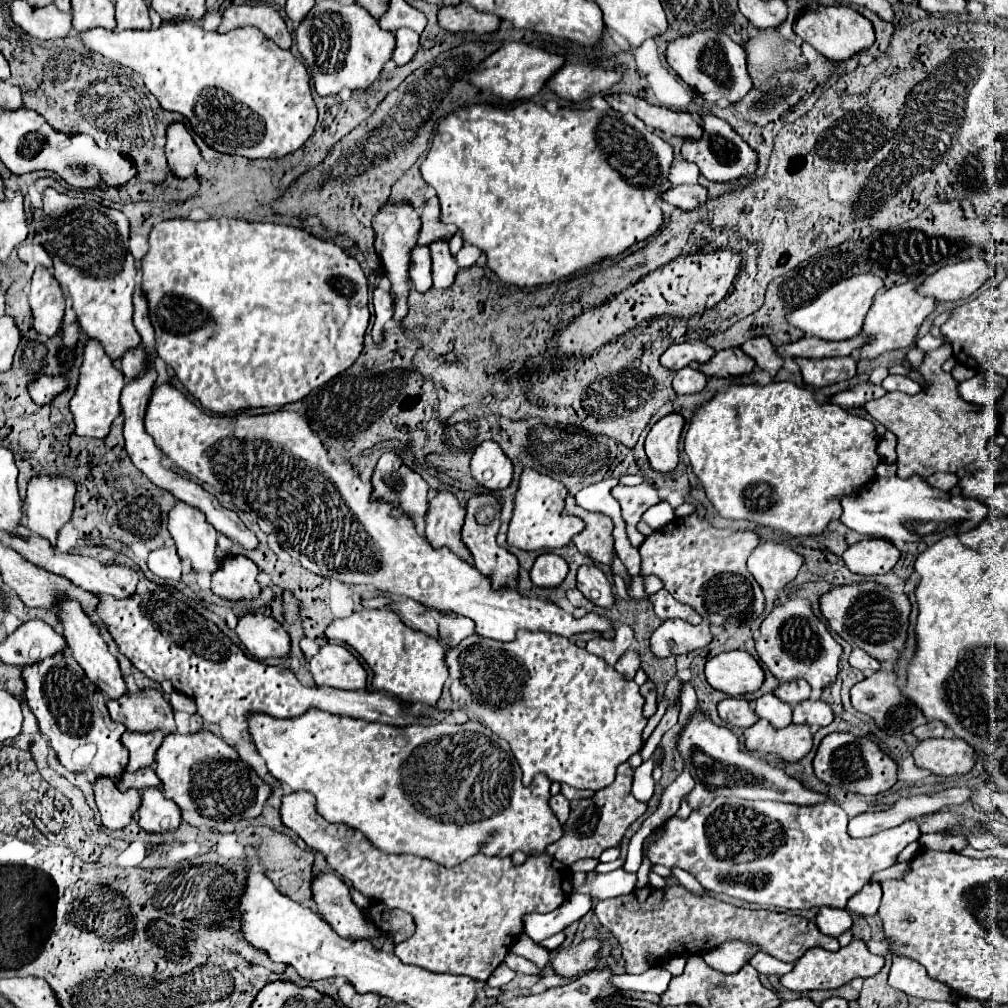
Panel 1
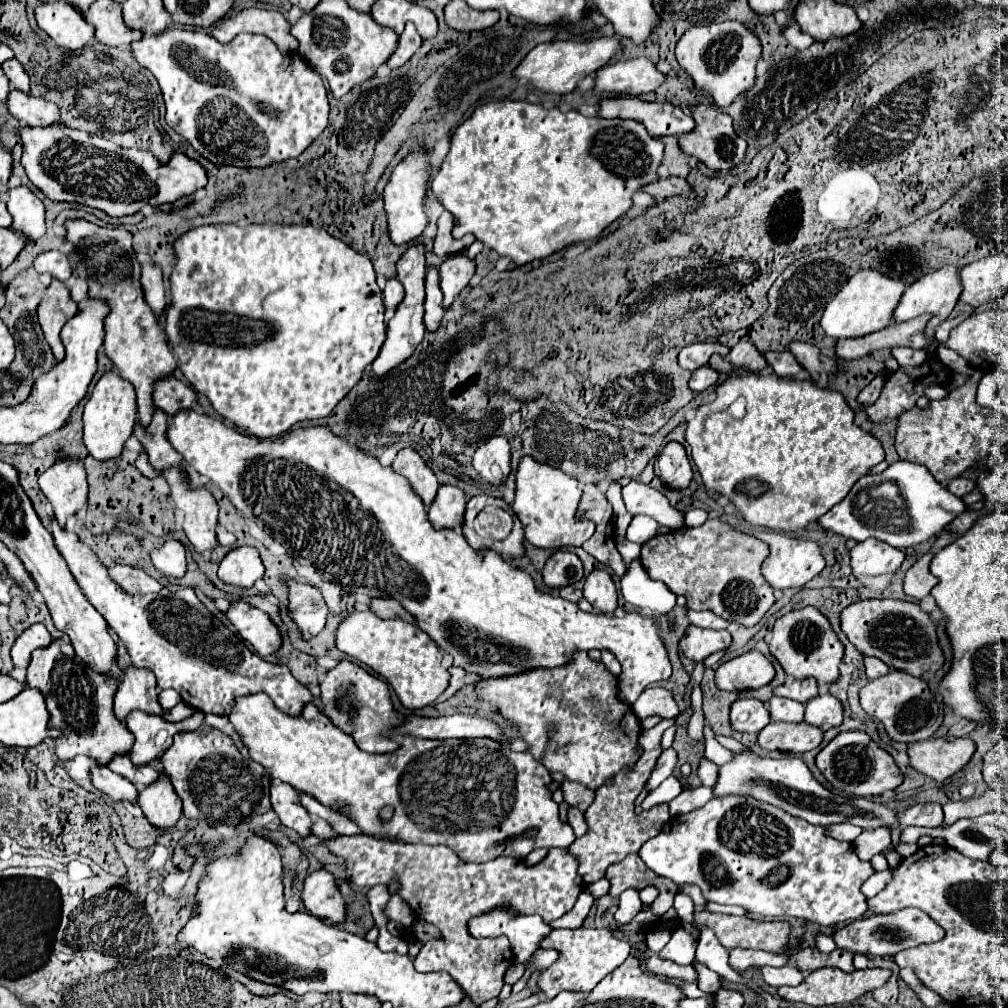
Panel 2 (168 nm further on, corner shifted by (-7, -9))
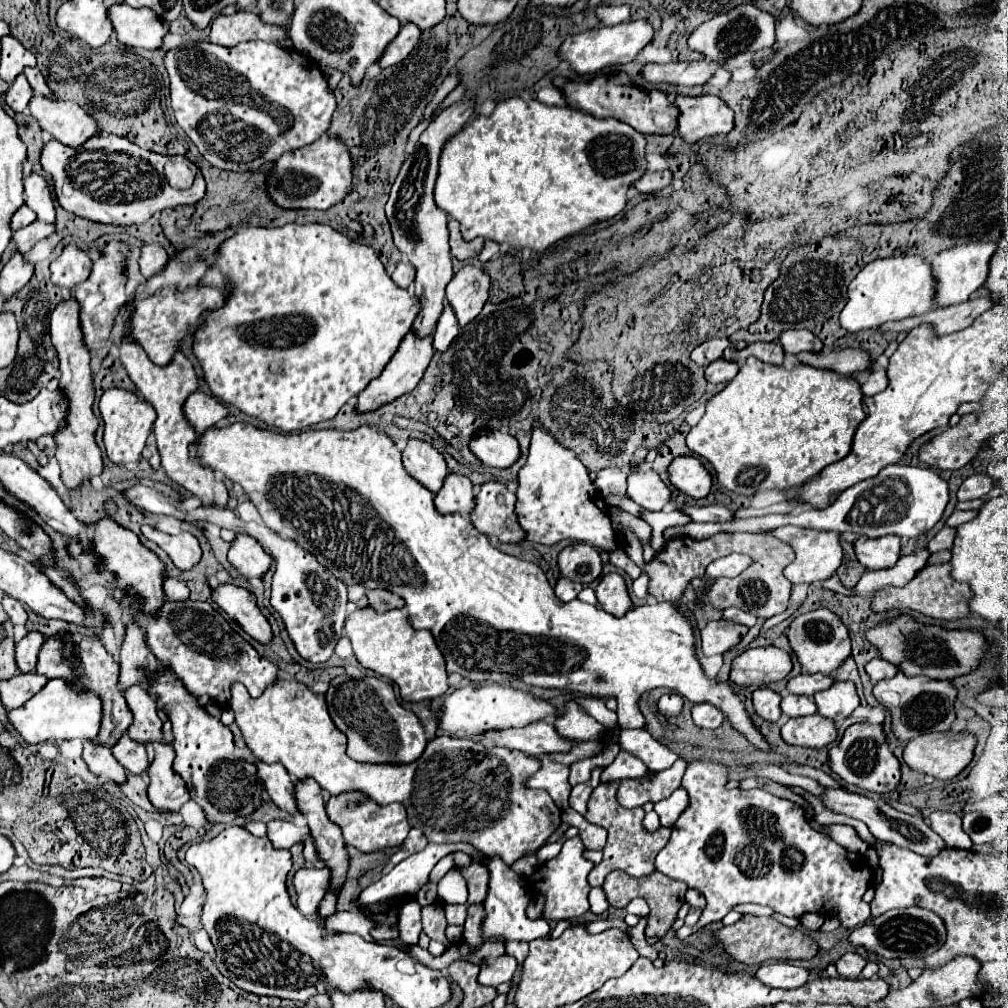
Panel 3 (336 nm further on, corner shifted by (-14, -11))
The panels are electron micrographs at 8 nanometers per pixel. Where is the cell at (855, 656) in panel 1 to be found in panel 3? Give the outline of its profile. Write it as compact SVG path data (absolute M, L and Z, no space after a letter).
M875 657L875 659L871 659L871 661L865 665L865 671L867 671L867 675L871 677L871 681L877 683L877 681L881 681L881 679L893 677L893 675L897 673L897 667L891 665L889 661L881 659L881 657Z

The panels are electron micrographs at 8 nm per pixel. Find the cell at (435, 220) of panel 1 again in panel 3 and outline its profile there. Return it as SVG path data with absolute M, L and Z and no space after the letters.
M449 219L449 231L451 231L451 255L465 261L465 259L473 259L481 253L483 249L483 239L473 239L473 241L465 241L461 237L459 231L459 223L455 219Z

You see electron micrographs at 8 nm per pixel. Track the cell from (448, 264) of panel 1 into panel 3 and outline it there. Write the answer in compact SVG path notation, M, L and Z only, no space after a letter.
M467 265L447 285L447 301L451 303L459 327L471 323L483 309L489 299L489 275L475 267Z

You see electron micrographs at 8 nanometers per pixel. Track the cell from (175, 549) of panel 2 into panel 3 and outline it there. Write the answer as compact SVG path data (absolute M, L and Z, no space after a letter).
M143 525L141 533L149 541L155 541L171 557L171 561L175 563L175 567L181 569L181 571L191 569L201 559L199 541L189 531L183 531L179 535L169 535L169 533L163 533L163 531L159 531L159 529L151 527L151 525Z

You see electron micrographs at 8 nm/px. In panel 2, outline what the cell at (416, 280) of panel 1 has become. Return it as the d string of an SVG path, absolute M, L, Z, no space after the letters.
M430 265L428 273L426 273L426 303L424 303L424 323L426 329L436 329L438 321L444 315L444 307L442 307L442 291L440 291L440 275L438 275L438 267Z

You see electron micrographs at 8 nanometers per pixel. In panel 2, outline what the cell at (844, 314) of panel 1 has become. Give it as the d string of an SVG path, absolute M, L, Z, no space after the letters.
M858 271L826 305L824 315L820 319L820 327L828 337L834 339L854 339L880 331L892 323L892 311L900 301L904 289L906 285L900 279L878 275L878 271Z

